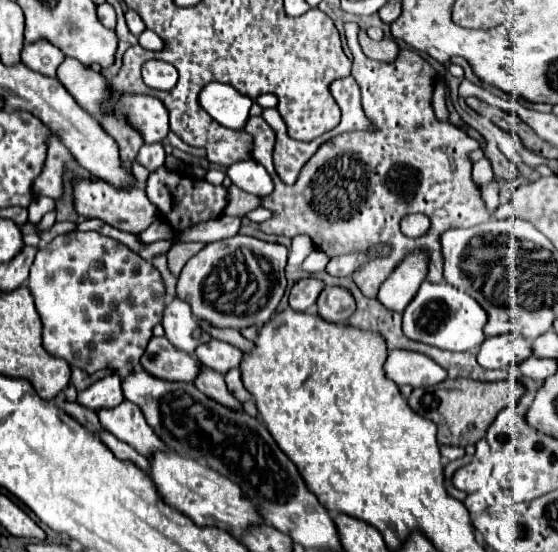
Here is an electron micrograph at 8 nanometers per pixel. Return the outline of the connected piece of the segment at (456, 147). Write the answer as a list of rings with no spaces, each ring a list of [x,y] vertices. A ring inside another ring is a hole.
[[[346,22],[344,24],[346,42],[352,52],[352,76],[358,82],[362,90],[362,104],[366,118],[374,124],[374,130],[358,130],[358,132],[346,132],[344,136],[336,136],[328,142],[324,142],[318,148],[318,154],[314,154],[306,166],[302,168],[302,174],[298,176],[298,182],[294,186],[284,184],[273,165],[273,149],[275,145],[275,132],[260,118],[252,116],[246,122],[246,132],[254,138],[252,158],[260,162],[268,174],[274,180],[274,192],[268,196],[262,196],[260,202],[264,208],[272,212],[272,218],[260,224],[260,230],[264,234],[278,234],[286,238],[294,238],[298,234],[308,236],[314,242],[314,248],[324,252],[328,258],[356,252],[356,250],[370,250],[378,242],[390,242],[392,252],[388,258],[374,260],[372,264],[366,264],[362,270],[353,274],[356,286],[362,290],[366,298],[376,298],[380,284],[392,274],[396,264],[400,264],[410,252],[416,248],[424,248],[428,252],[428,282],[442,282],[442,256],[440,256],[440,236],[444,230],[450,228],[470,228],[478,226],[482,222],[488,222],[490,212],[484,208],[484,202],[480,198],[480,186],[474,184],[470,172],[472,162],[468,154],[476,148],[480,148],[480,142],[466,136],[464,130],[450,122],[438,122],[434,118],[432,110],[432,92],[434,92],[434,76],[436,70],[414,50],[400,50],[398,58],[394,62],[378,62],[364,56],[360,50],[360,44],[356,40],[358,36],[358,24]],[[408,214],[424,214],[430,218],[432,226],[426,236],[422,238],[408,238],[400,232],[400,220]]]

